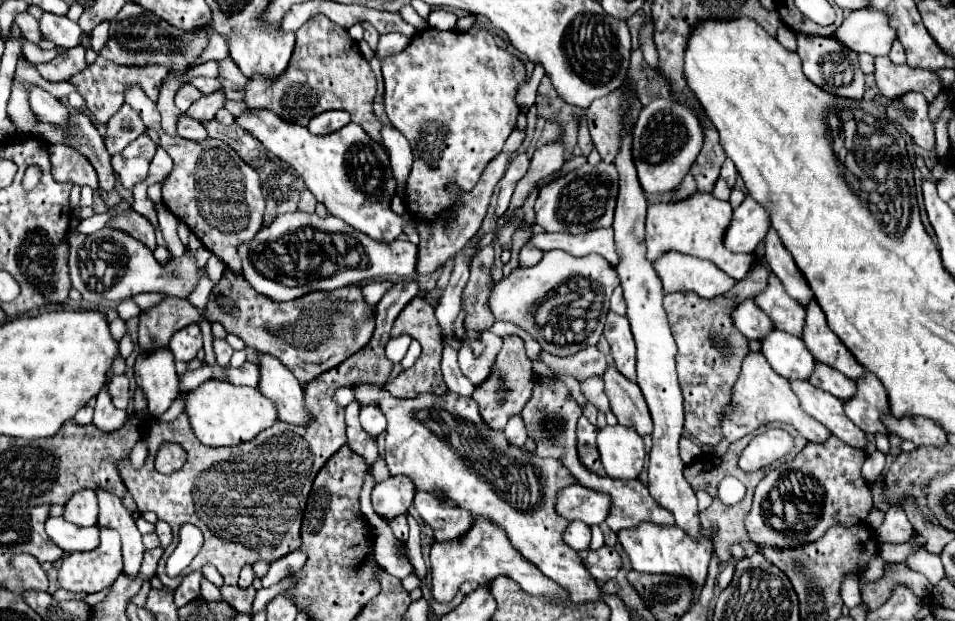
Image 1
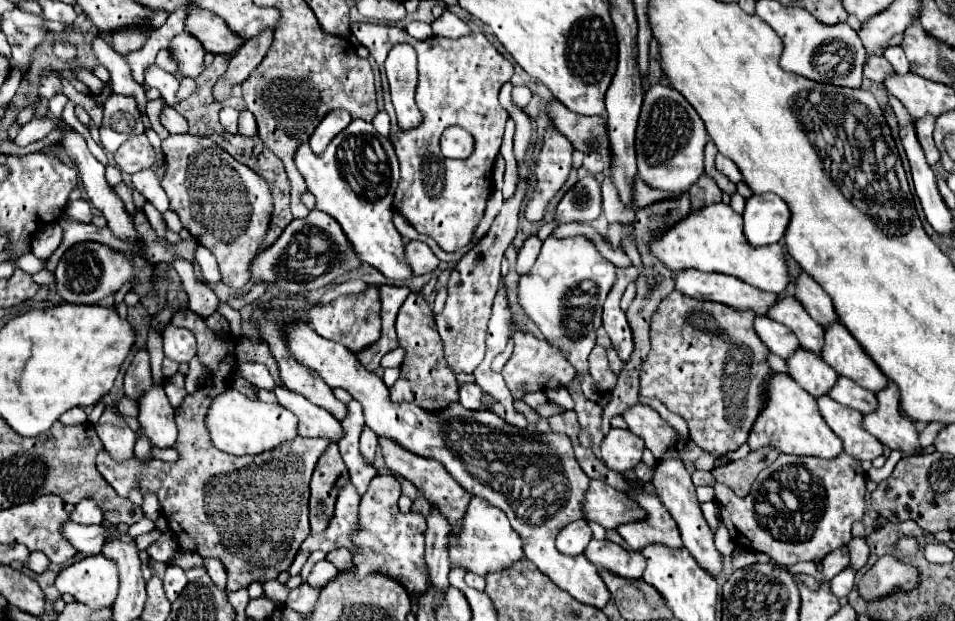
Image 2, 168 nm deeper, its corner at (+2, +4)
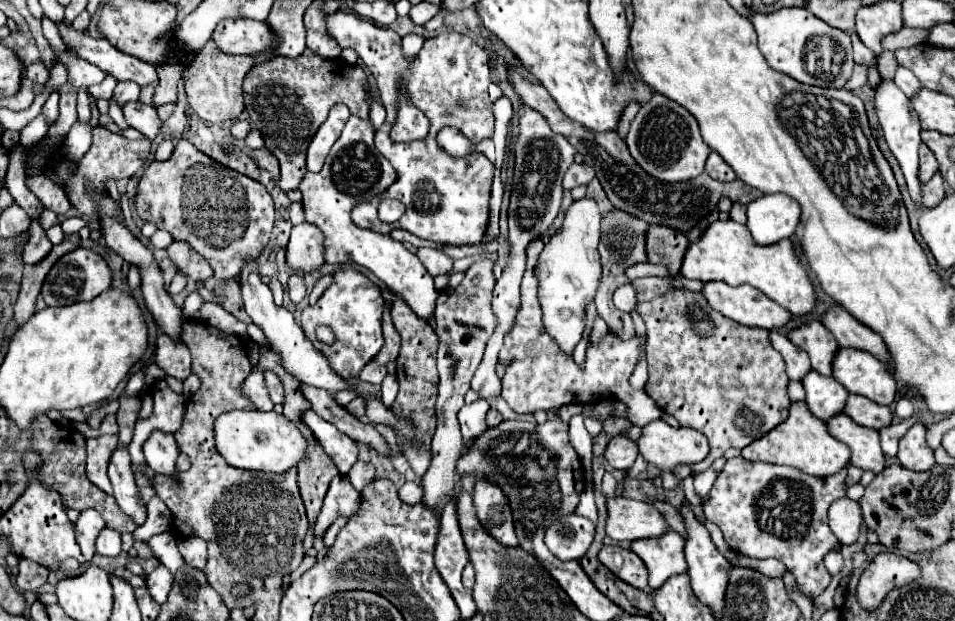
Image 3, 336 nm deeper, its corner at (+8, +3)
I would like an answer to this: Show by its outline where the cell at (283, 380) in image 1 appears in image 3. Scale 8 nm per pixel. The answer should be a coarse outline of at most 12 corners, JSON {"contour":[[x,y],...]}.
{"contour":[[311,409],[301,421],[347,475],[357,461],[357,445]]}

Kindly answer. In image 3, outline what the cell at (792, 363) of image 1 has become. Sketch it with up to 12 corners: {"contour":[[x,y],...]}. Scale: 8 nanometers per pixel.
{"contour":[[811,369],[805,401],[819,419],[843,411],[847,391]]}

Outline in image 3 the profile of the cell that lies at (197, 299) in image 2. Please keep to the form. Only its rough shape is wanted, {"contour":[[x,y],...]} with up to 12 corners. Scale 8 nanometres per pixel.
{"contour":[[205,301],[199,321],[243,337],[245,323],[221,305]]}

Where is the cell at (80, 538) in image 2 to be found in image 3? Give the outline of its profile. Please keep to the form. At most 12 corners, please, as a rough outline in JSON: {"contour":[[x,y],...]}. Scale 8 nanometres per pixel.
{"contour":[[109,527],[97,535],[97,553],[121,553],[119,531]]}

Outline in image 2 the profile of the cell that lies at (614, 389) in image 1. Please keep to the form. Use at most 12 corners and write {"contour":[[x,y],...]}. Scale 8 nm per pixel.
{"contour":[[649,406],[623,414],[655,460],[675,450],[679,434]]}

